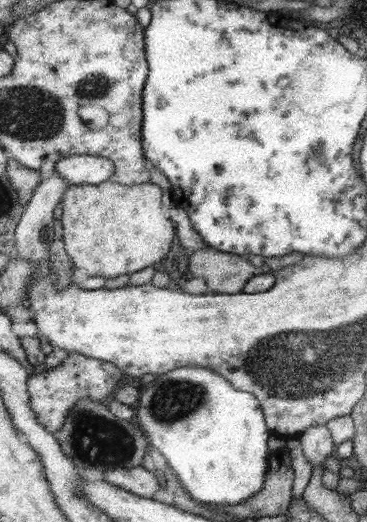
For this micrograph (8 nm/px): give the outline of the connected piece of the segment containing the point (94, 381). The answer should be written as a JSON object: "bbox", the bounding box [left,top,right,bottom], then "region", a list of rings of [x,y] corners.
{"bbox":[28,353,127,433],"region":[[[70,353],[62,364],[50,370],[41,370],[28,379],[31,410],[37,416],[37,422],[48,432],[55,433],[65,424],[67,413],[80,399],[88,396],[92,401],[102,403],[112,392],[119,390],[118,381],[127,376],[117,365],[104,360]]]}

